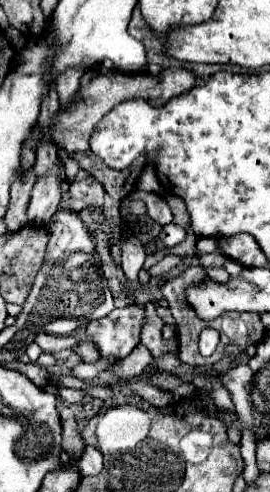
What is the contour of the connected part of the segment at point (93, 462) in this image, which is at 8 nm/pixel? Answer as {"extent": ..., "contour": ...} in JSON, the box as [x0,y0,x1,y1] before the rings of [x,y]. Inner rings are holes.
{"extent":[77,446,103,476],"contour":[[[87,446],[83,458],[81,458],[79,464],[77,464],[79,474],[81,474],[81,476],[95,476],[95,474],[101,472],[101,466],[103,466],[103,456],[101,456],[101,452],[99,452],[97,448],[93,448],[93,446]]]}

